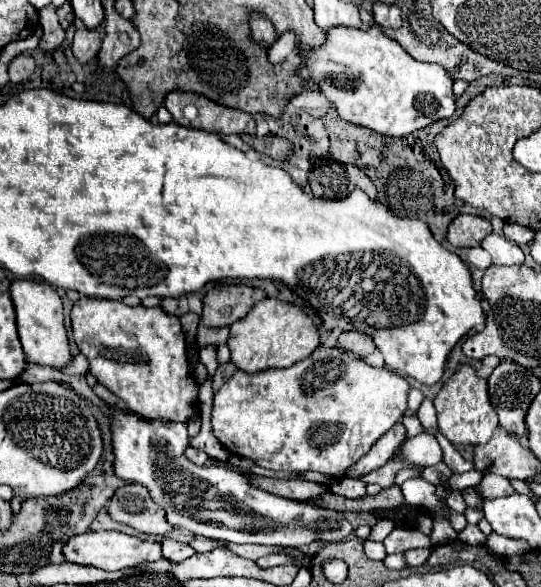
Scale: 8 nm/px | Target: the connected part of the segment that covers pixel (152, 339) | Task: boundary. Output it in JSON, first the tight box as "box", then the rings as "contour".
{"box":[72,298,200,422],"contour":[[[80,298],[72,306],[72,336],[80,352],[88,358],[88,374],[92,374],[98,384],[106,386],[112,394],[126,402],[126,406],[146,418],[146,420],[166,420],[166,422],[188,422],[200,414],[196,406],[198,386],[190,374],[186,340],[176,316],[166,314],[162,308],[144,308],[144,306],[126,306],[116,300],[98,300],[98,298]]]}

